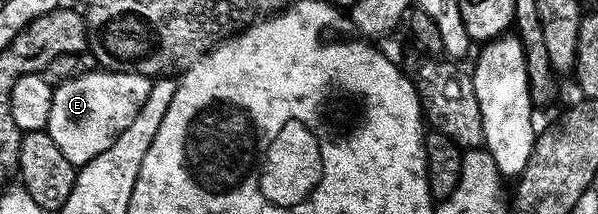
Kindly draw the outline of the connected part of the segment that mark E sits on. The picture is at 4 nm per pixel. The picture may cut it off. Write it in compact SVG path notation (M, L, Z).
M86 70L78 72L69 80L56 85L51 98L51 118L47 129L49 136L63 150L63 158L75 166L91 162L139 114L139 106L147 102L147 94L151 94L153 80L138 72L111 72L108 70Z

